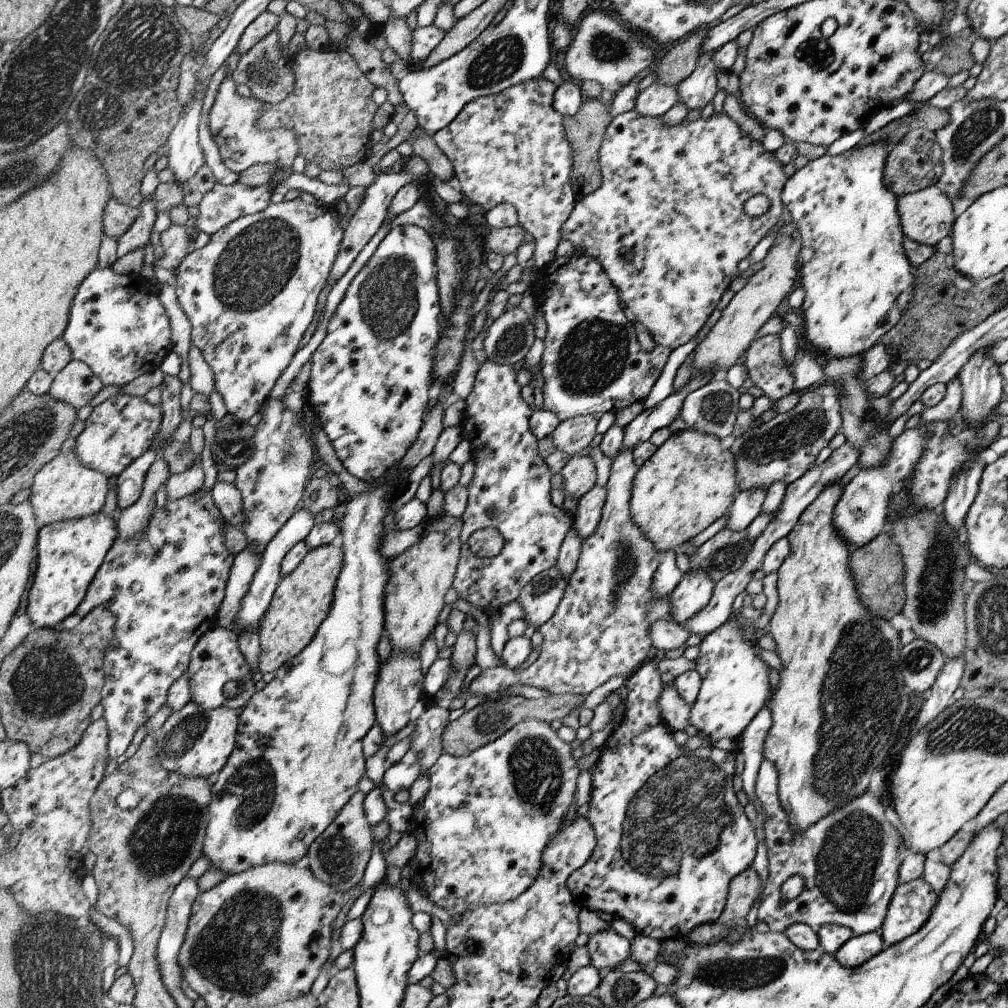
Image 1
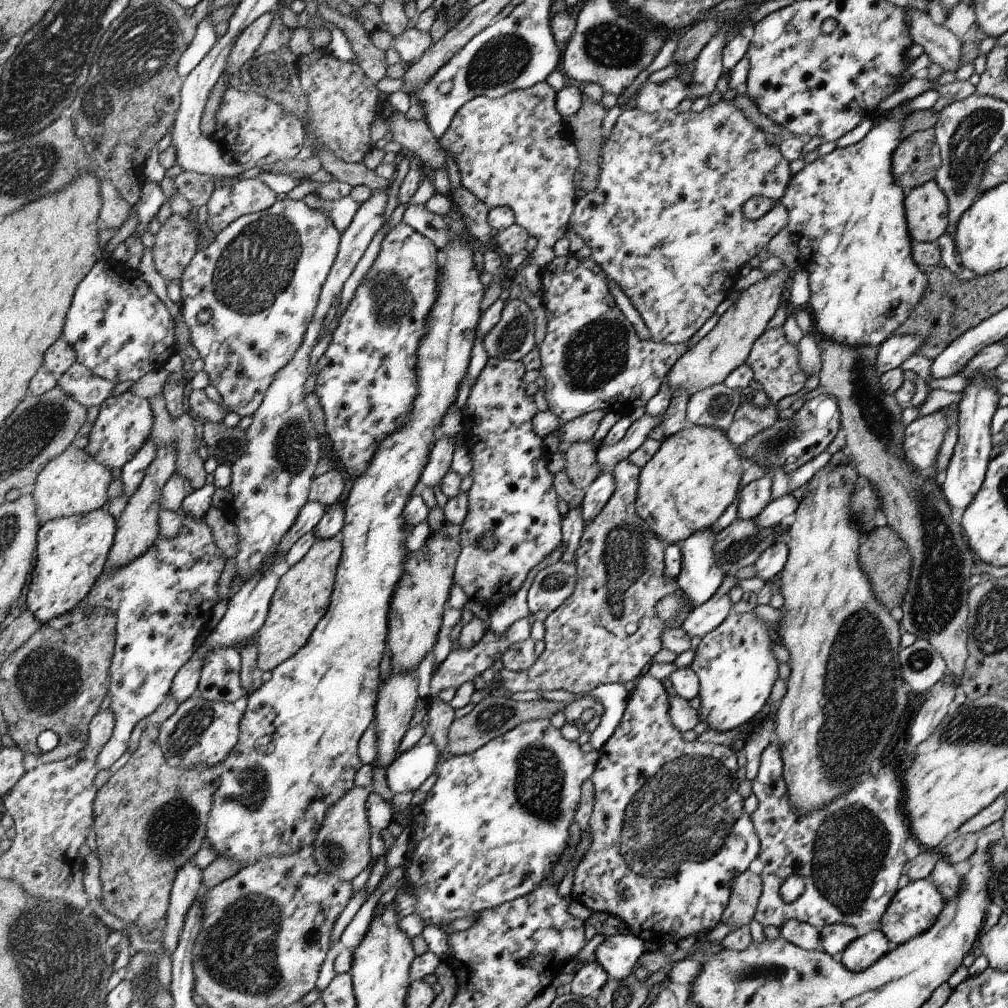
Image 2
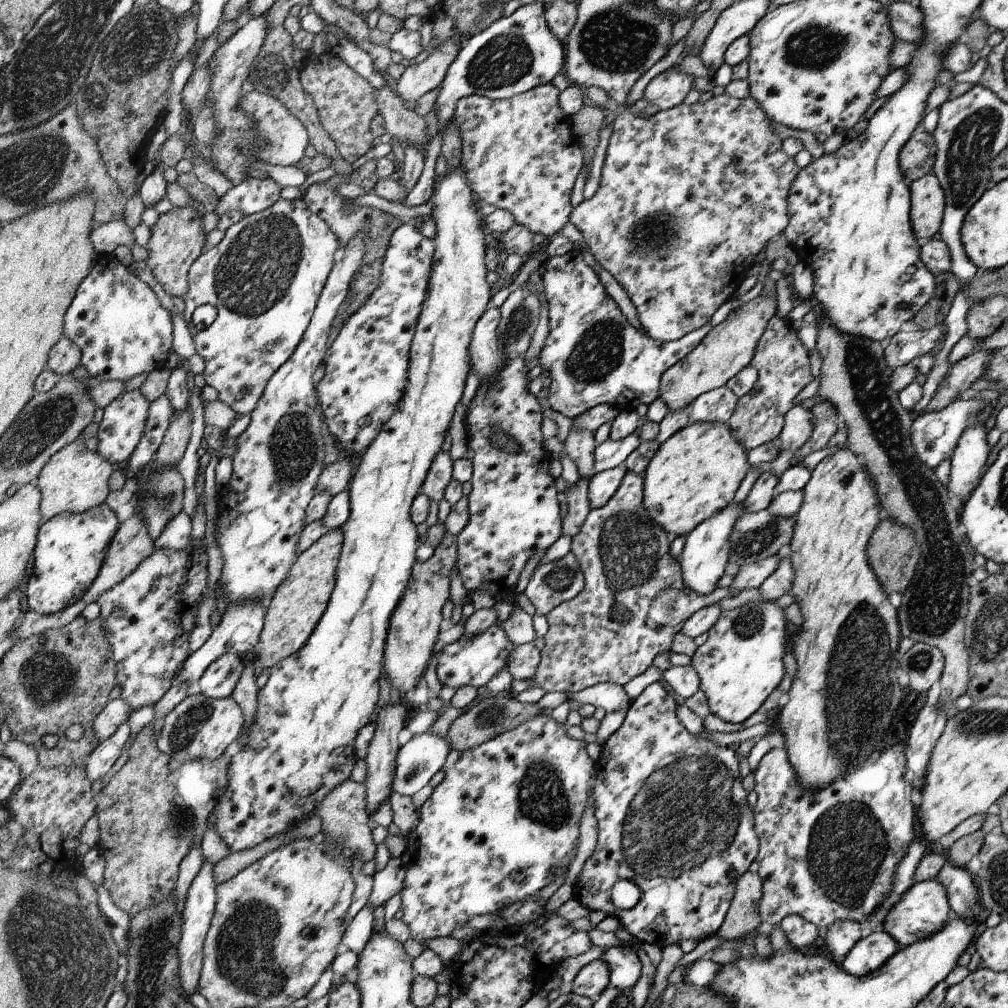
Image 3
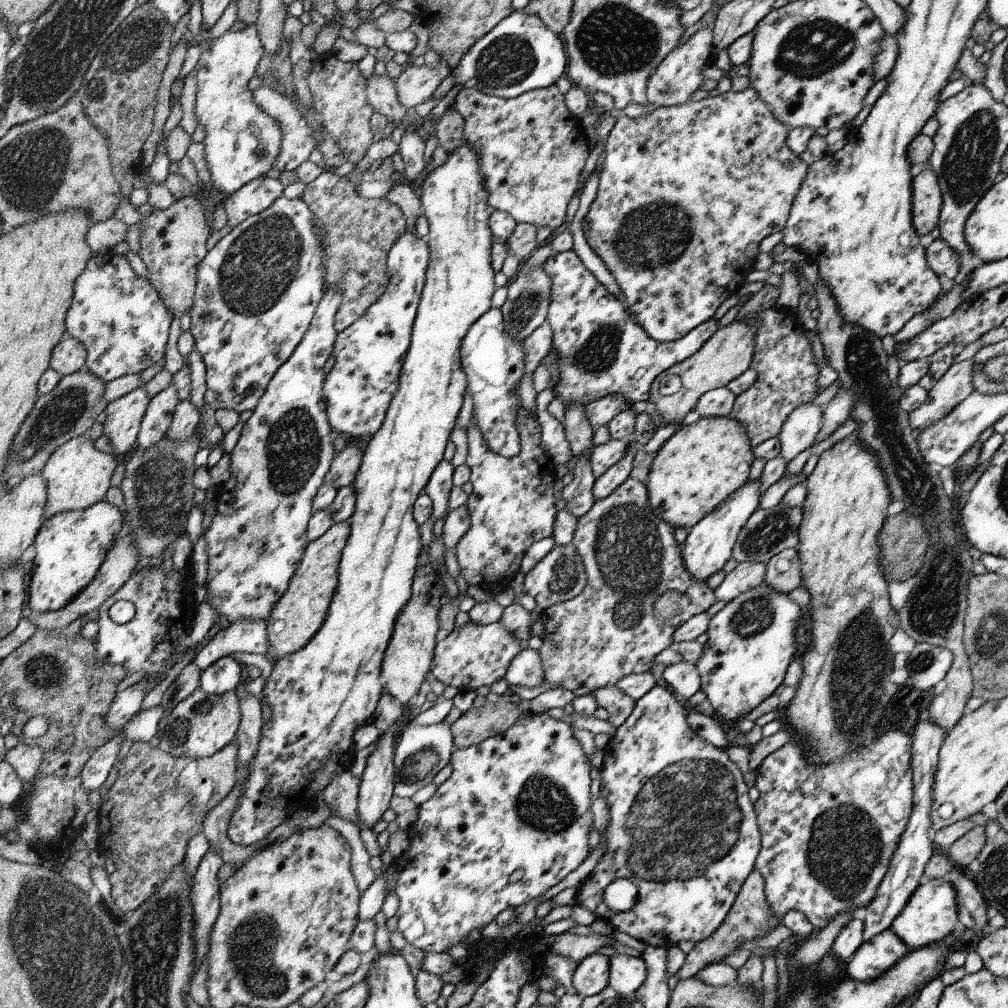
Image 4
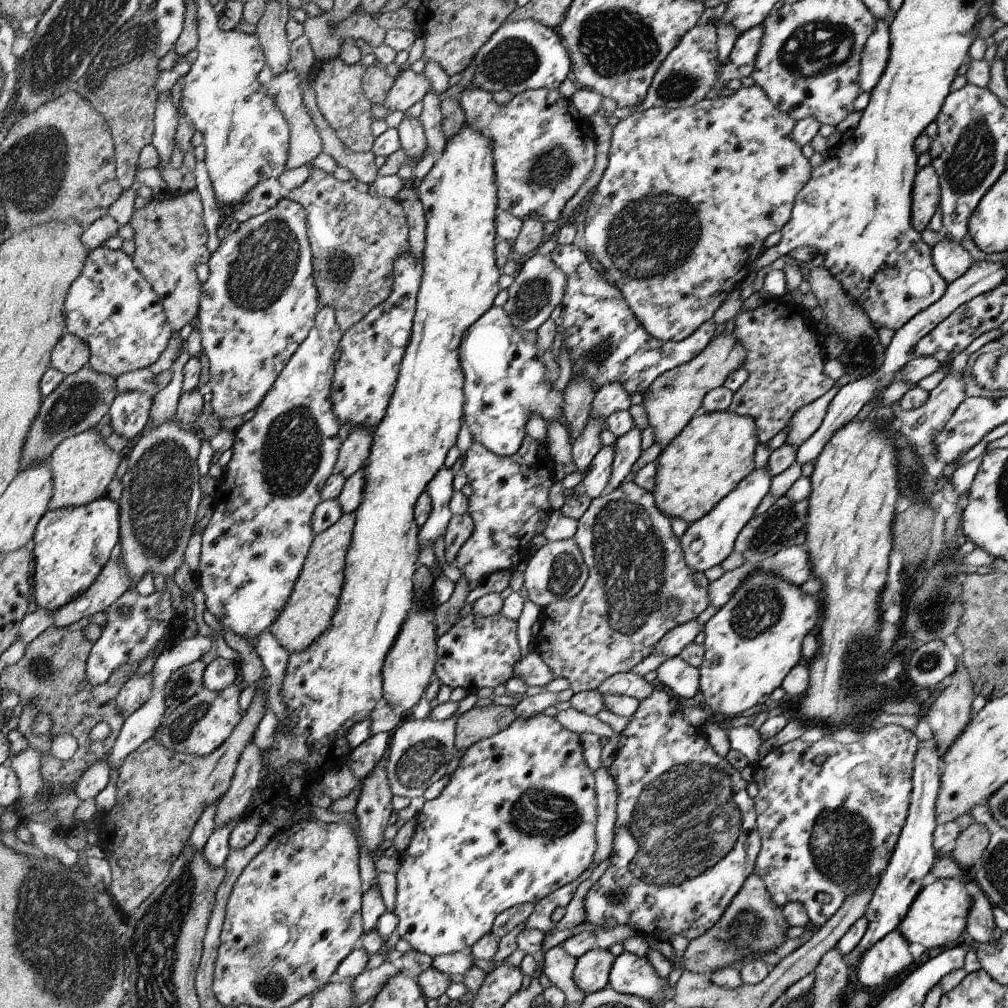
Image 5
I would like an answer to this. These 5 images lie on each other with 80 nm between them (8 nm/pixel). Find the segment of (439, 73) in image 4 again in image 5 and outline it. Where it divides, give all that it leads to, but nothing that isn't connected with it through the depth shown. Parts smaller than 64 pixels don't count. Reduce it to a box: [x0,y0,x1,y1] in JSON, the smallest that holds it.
[382,68,432,113]

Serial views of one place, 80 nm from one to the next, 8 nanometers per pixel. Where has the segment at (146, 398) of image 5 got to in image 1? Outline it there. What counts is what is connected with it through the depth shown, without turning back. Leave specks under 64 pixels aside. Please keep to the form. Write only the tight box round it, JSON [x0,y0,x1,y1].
[74,395,163,480]

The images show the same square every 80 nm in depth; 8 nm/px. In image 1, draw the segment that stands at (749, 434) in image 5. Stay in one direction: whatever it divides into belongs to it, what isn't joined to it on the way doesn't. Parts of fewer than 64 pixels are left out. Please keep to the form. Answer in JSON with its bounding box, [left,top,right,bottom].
[630,428,736,553]

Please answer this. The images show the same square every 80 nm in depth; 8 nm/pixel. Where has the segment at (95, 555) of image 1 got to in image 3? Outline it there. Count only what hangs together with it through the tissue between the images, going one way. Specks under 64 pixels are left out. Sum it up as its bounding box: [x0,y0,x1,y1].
[27,502,121,615]

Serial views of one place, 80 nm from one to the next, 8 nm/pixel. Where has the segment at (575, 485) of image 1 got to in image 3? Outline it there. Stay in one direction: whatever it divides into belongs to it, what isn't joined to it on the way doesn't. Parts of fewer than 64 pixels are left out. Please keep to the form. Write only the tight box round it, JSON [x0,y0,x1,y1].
[563,427,597,481]

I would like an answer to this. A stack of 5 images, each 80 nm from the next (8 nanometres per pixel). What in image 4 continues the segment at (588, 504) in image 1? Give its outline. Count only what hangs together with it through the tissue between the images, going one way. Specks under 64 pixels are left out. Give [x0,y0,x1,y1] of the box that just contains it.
[592,441,639,501]

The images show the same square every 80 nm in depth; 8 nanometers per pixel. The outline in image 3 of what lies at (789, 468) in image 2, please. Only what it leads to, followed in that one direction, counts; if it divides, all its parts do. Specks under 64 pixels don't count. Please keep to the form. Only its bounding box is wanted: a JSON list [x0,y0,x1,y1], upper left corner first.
[793,399,838,461]

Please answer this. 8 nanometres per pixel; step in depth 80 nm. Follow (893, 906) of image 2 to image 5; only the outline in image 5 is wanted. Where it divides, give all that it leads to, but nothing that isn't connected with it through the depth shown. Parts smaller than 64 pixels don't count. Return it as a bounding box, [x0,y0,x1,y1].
[897,878,972,950]

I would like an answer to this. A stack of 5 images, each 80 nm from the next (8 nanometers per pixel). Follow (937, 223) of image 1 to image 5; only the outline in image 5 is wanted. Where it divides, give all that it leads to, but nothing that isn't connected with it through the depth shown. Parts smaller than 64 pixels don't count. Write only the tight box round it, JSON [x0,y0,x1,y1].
[913,165,941,233]

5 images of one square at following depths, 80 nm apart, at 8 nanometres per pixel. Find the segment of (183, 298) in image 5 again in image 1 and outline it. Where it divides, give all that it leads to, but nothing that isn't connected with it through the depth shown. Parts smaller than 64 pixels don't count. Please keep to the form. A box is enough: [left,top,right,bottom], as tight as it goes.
[153,225,192,272]

